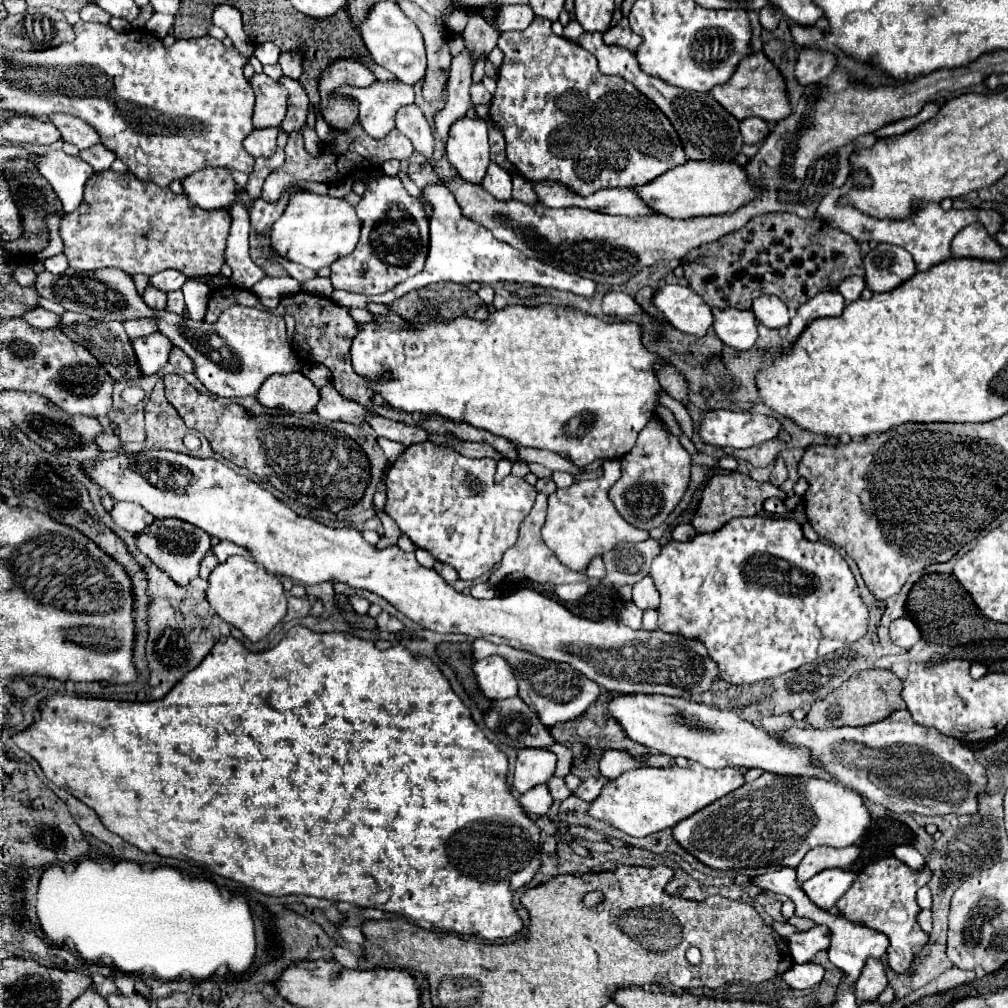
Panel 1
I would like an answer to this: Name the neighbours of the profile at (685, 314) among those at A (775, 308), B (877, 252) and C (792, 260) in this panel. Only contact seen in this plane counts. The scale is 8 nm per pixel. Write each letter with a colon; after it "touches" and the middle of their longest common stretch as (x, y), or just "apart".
A: apart
B: apart
C: touches (701, 296)

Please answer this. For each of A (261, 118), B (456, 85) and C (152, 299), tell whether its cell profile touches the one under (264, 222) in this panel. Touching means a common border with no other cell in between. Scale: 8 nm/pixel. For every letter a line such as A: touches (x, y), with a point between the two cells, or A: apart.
A: apart
B: apart
C: apart

